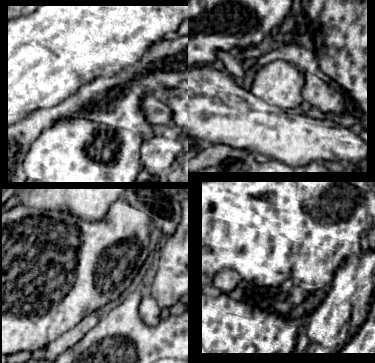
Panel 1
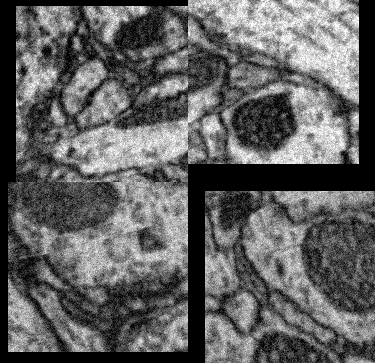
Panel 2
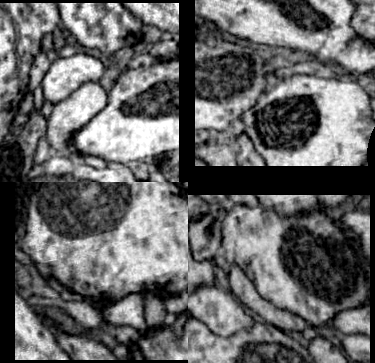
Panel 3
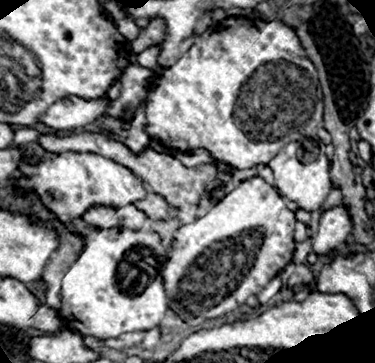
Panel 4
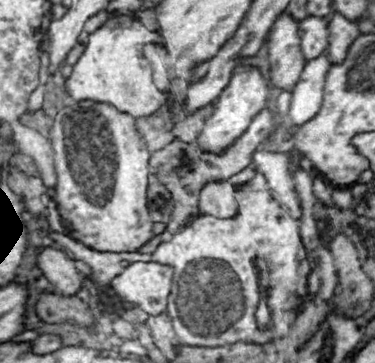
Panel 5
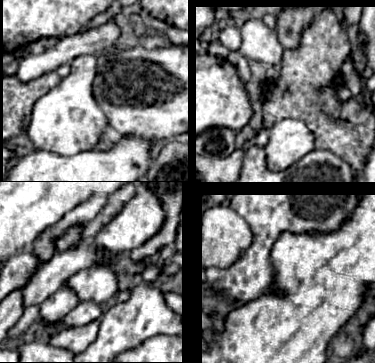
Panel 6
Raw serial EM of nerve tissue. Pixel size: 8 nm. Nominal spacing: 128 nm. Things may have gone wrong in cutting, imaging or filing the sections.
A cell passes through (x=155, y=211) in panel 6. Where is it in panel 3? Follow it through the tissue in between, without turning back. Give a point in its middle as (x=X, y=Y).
(x=305, y=264)

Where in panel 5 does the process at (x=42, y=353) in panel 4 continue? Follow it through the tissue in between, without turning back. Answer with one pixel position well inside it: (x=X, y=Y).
(x=63, y=34)

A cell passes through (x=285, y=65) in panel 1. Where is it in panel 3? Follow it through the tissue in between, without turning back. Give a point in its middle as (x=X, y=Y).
(x=72, y=116)

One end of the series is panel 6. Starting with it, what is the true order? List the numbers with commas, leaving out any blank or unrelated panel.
6, 5, 4, 3, 2, 1

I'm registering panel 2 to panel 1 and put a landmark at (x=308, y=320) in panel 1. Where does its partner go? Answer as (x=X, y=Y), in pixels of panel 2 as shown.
(x=87, y=320)

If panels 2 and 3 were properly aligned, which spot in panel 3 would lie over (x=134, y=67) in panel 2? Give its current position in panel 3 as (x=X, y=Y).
(x=110, y=64)

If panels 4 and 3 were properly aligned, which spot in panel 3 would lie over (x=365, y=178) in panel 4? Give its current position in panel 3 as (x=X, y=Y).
(x=30, y=88)

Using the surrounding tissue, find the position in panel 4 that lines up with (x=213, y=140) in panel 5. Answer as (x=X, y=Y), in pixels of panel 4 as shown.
(x=139, y=179)

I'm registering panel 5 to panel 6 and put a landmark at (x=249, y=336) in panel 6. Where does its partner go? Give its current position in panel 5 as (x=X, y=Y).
(x=333, y=215)

